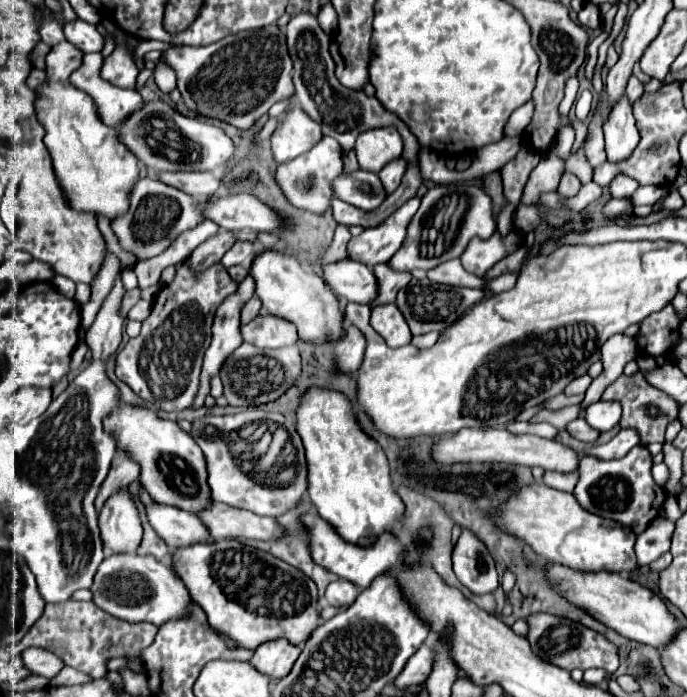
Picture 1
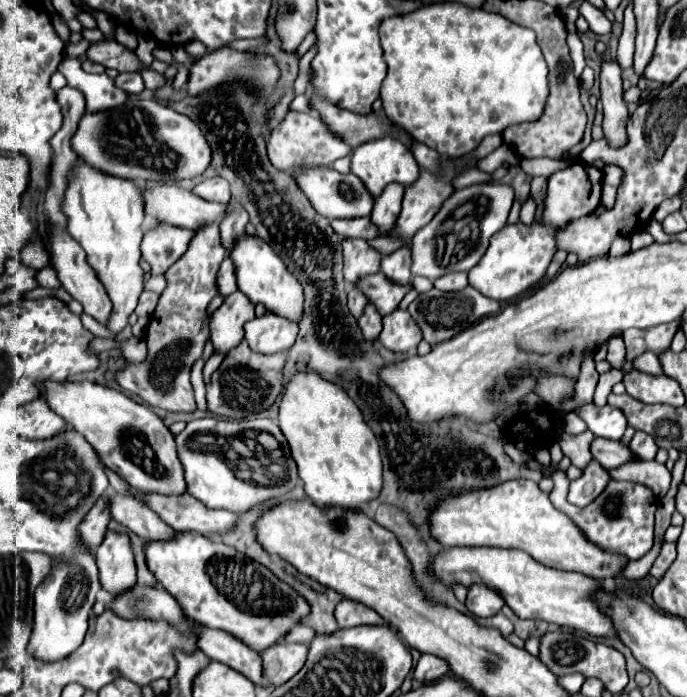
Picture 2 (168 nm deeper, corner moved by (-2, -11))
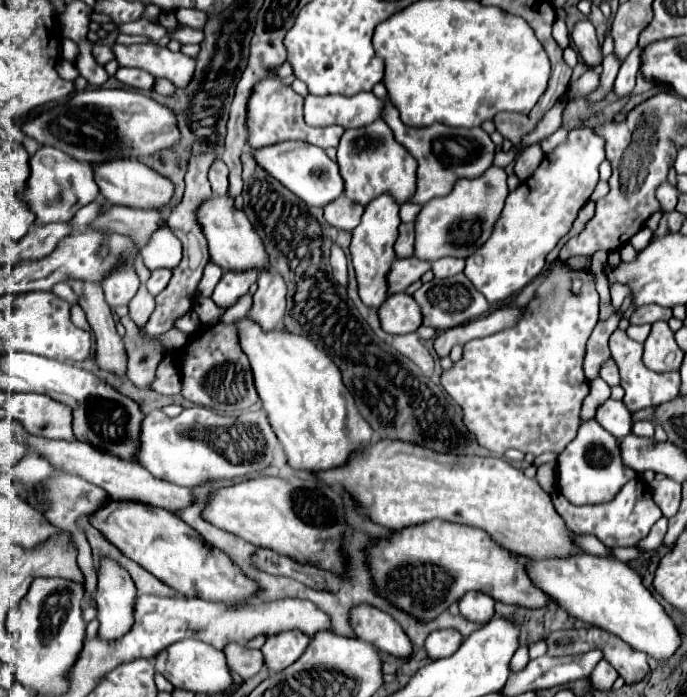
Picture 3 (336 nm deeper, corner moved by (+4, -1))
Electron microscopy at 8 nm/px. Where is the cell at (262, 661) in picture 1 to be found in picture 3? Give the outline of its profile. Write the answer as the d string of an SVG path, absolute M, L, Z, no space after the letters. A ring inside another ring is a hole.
M298 629L268 635L262 647L264 665L270 669L270 673L278 673L288 665L292 665L304 653L308 643L310 643L310 637Z

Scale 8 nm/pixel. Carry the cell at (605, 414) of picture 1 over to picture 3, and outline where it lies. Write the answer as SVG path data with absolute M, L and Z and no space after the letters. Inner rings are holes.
M608 399L604 401L594 417L608 433L612 433L614 437L624 437L630 433L632 429L632 413L626 409L624 401L616 401L616 399Z

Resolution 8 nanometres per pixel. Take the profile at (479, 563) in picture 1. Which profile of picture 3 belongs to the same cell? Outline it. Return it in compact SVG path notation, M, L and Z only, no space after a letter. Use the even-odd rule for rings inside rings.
M470 591L460 599L460 613L470 621L486 623L494 617L494 599L486 593Z

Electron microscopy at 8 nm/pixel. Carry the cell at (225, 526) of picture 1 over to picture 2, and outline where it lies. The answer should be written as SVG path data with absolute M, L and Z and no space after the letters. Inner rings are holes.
M130 487L130 495L144 501L174 531L200 531L204 537L228 531L236 523L236 515L226 509L204 507L192 495L158 495L140 493Z

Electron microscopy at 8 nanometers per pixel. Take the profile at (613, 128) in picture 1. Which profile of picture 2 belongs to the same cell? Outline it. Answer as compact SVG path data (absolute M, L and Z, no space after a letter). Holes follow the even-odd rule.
M602 61L600 67L600 101L604 111L604 137L612 147L620 147L626 143L626 121L628 121L628 105L622 99L622 69L616 61Z

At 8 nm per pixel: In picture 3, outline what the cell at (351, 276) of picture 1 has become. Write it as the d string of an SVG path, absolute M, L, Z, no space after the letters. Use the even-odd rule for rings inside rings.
M408 257L408 259L394 259L390 273L386 275L388 281L388 295L400 293L404 291L410 283L418 281L426 271L430 269L430 263L420 261L416 257Z

